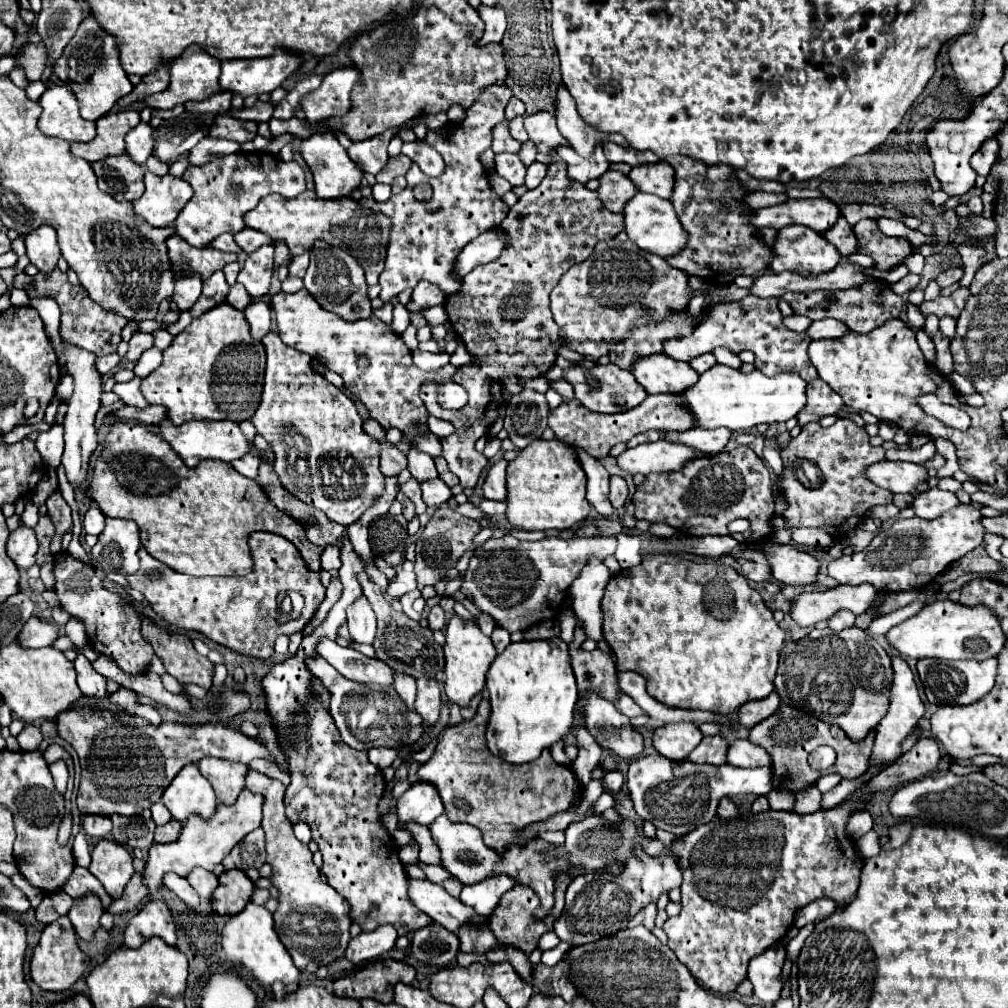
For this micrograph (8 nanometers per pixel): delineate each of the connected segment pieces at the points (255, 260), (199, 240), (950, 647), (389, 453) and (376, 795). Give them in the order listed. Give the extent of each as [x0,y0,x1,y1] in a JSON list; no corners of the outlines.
[[238,245,274,297],[174,153,306,247],[886,599,1004,661],[380,439,406,477],[260,537,432,935]]

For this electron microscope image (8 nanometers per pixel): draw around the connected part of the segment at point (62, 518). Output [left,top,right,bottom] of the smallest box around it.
[46,491,72,555]

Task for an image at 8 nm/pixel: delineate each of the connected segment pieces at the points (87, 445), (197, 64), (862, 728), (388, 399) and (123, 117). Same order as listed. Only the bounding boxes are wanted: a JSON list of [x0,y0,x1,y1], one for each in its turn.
[[62,345,102,493],[140,45,222,109],[774,627,892,743],[270,291,430,435],[72,111,140,163]]

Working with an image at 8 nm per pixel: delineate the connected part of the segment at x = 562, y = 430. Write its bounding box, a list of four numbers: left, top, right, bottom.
[548,395,694,459]

